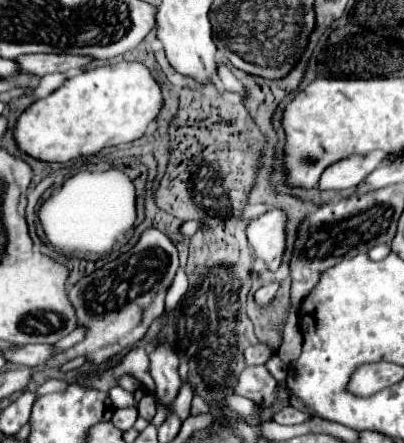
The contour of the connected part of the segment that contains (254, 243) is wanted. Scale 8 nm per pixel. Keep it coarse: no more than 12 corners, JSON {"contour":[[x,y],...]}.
{"contour":[[269,209],[249,221],[255,257],[277,271],[285,251],[285,213]]}

